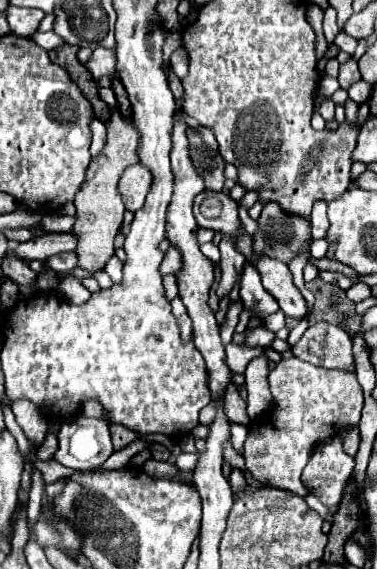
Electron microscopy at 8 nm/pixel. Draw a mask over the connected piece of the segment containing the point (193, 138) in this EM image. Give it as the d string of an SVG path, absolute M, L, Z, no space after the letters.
M188 127L188 151L197 173L203 178L205 188L220 192L223 190L226 161L218 153L218 143L208 127Z

